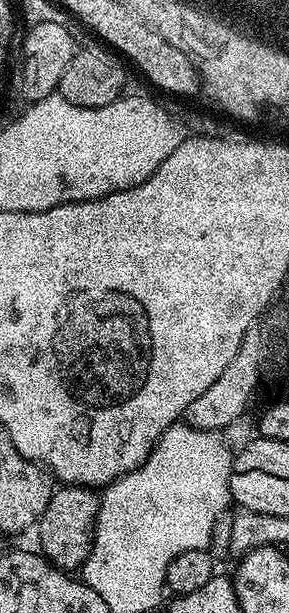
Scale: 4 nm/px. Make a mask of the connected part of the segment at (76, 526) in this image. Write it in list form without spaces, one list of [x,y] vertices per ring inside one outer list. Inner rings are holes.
[[[63,485],[52,492],[49,507],[37,522],[42,556],[64,571],[78,570],[85,562],[95,538],[95,520],[99,517],[101,497],[94,488],[85,485]]]

